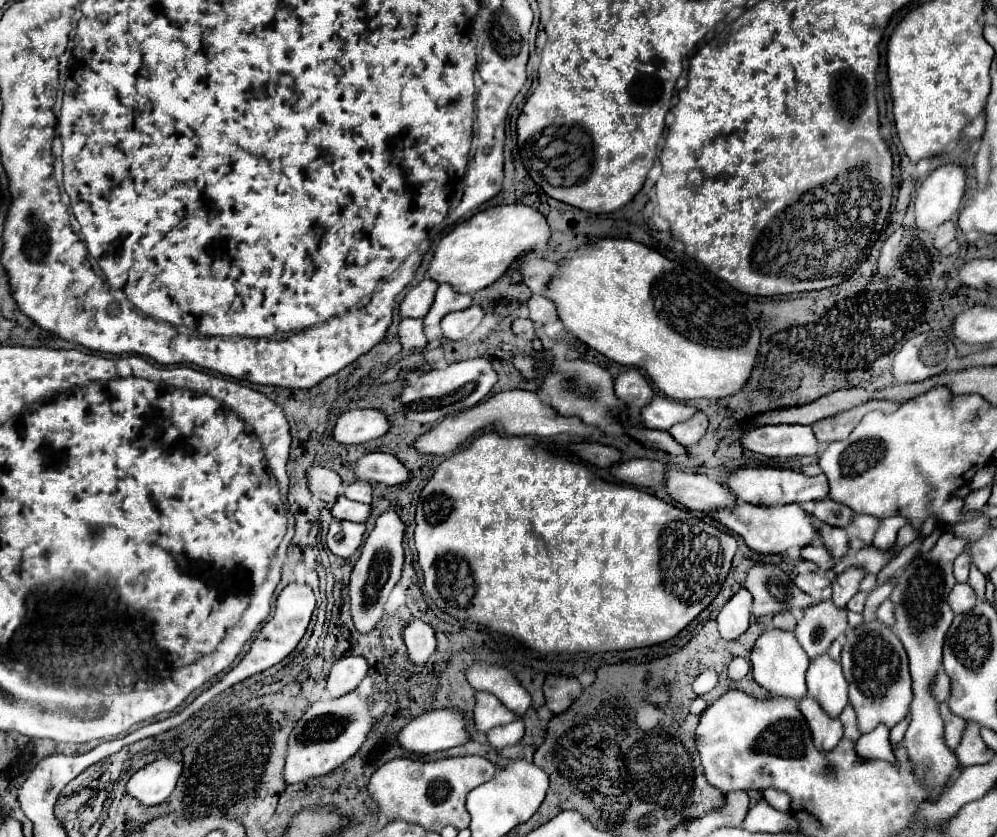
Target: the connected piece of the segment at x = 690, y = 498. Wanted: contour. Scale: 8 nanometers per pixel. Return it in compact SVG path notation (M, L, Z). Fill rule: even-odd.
M670 469L666 487L668 493L686 509L694 509L702 513L732 509L738 503L736 495L730 491L726 483L712 481L706 475L698 475L698 473L684 473Z

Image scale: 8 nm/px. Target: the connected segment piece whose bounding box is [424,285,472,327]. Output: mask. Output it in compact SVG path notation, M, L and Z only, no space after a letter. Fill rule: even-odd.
M440 285L434 297L434 303L430 307L430 313L424 317L424 325L438 325L442 321L442 317L446 313L452 311L460 311L472 305L472 297L470 295L462 295L462 293L452 293L452 289L448 289L448 285Z

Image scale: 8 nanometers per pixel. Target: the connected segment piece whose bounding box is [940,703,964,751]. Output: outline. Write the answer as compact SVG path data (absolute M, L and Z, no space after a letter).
M940 703L940 711L942 711L942 717L944 717L944 739L946 745L954 751L958 745L960 745L960 739L962 739L962 731L964 731L964 719L956 717L948 703Z

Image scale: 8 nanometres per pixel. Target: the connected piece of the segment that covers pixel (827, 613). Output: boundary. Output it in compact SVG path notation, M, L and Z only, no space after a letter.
M828 599L806 607L794 633L808 657L818 657L820 653L826 653L832 641L840 633L846 633L846 629L846 609L836 607L834 601Z

